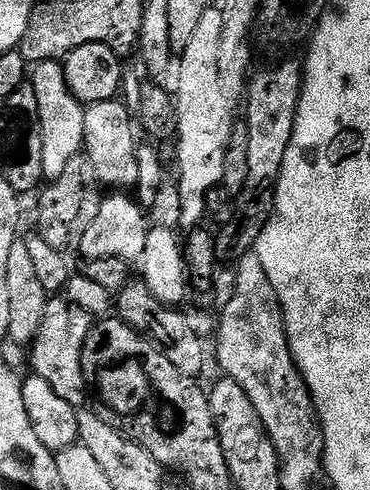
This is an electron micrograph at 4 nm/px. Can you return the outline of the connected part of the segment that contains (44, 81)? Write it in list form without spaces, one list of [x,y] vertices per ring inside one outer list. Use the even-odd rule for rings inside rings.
[[[40,61],[33,66],[32,84],[36,95],[36,107],[40,111],[40,139],[44,143],[43,178],[47,182],[60,179],[68,163],[84,149],[84,115],[82,102],[68,91],[61,64],[56,61]]]

